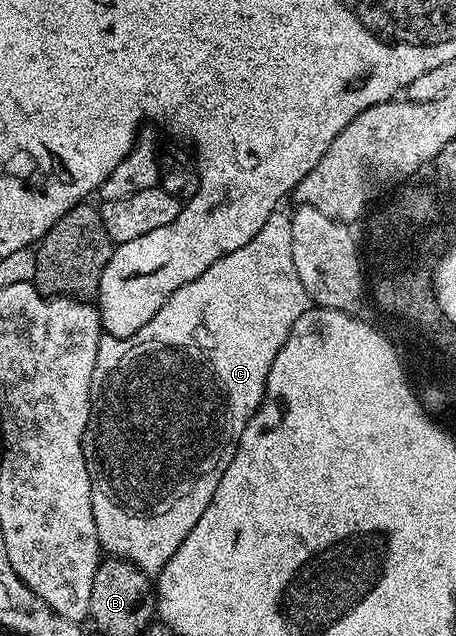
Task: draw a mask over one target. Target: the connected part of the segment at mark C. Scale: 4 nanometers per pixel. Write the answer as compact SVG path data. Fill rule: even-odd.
M289 212L273 213L268 223L260 227L252 243L244 243L240 251L232 251L232 255L224 255L224 259L212 263L212 267L208 267L204 275L192 279L192 283L184 283L184 287L173 293L164 303L164 307L160 307L160 311L156 311L156 315L152 315L152 319L148 319L148 323L140 327L140 331L127 337L104 335L98 344L96 367L90 388L90 418L82 436L82 450L90 472L92 511L96 519L98 543L109 556L123 557L148 575L161 573L168 559L176 555L182 538L188 535L188 531L192 531L192 527L196 527L196 523L200 523L200 515L204 515L208 503L212 503L212 495L216 495L216 487L224 471L228 471L228 463L232 463L236 455L240 435L244 435L244 427L248 427L252 415L262 406L262 396L266 394L266 380L272 371L276 355L284 347L296 319L300 319L300 315L304 315L311 304L310 296L304 291L304 283L300 283L296 264L292 259L290 219Z

